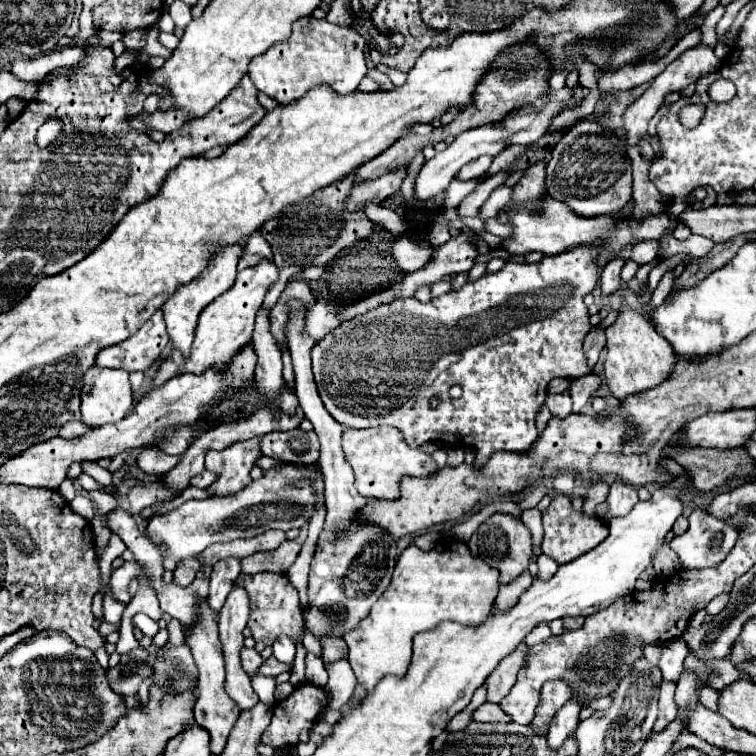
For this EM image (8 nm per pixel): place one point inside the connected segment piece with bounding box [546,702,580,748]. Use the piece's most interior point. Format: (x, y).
(565, 722)

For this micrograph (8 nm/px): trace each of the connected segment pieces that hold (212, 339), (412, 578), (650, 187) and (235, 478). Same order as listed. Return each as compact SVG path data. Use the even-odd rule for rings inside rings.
M262 258L256 266L250 266L242 272L238 272L234 286L226 294L222 294L214 302L210 302L210 306L206 306L206 310L202 310L202 318L198 320L198 330L196 330L196 338L194 338L194 344L192 344L190 358L186 358L186 362L182 362L182 358L178 358L178 354L170 354L162 362L162 366L160 366L160 370L154 378L152 388L160 386L162 382L166 382L172 376L182 374L182 372L200 374L202 370L206 370L210 366L224 368L230 362L230 358L252 338L256 312L260 310L268 288L276 280L278 280L278 266L270 258Z
M444 538L430 552L424 552L418 546L410 544L400 554L394 574L392 574L392 582L382 594L382 598L378 598L378 602L372 606L370 616L366 616L366 620L362 620L344 638L348 644L348 660L358 678L358 684L362 684L366 692L372 692L376 684L388 674L402 678L412 658L412 638L420 632L434 630L440 622L450 620L450 622L458 622L458 624L472 626L472 628L482 626L482 622L486 622L492 610L496 594L498 594L498 570L490 568L480 556L472 556L468 544L456 538L454 540Z
M628 146L628 154L632 158L634 170L634 218L642 220L646 214L666 212L666 204L662 202L662 196L658 194L656 186L652 182L646 182L646 158L650 158L654 150L634 150L632 146Z
M258 438L244 442L234 442L226 450L208 450L206 452L206 470L214 472L218 478L208 486L212 496L230 496L246 488L252 478L250 470L256 466L256 460L262 458Z

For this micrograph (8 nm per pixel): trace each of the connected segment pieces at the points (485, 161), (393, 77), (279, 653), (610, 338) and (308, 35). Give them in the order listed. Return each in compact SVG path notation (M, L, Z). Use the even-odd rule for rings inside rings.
M482 156L482 158L476 158L472 162L468 162L466 166L460 168L460 172L456 174L456 180L472 180L472 178L480 178L488 172L492 164L492 156Z
M378 65L378 66L377 66L377 69L378 69L380 72L388 75L388 77L389 77L390 80L391 80L391 82L392 82L396 87L402 86L402 85L404 84L404 82L406 81L406 74L400 72L399 70L389 68L389 67L386 66L386 65Z
M282 636L278 638L278 642L272 644L272 650L274 650L274 656L280 660L280 662L294 662L294 652L296 652L296 646L294 642L290 642L290 638Z
M622 306L616 322L606 328L604 376L606 376L606 384L612 390L612 394L618 400L622 400L626 398L626 394L648 390L656 386L658 382L666 380L674 364L676 364L676 358L674 358L674 352L670 350L670 342L666 342L666 338L662 338L654 330L648 318L640 316L630 306Z
M304 16L294 22L292 34L286 42L274 44L250 62L248 74L260 92L276 98L280 104L300 98L306 90L318 84L330 84L336 92L348 94L356 90L366 76L364 42L366 40L350 28L330 24L326 18L318 20L314 16Z

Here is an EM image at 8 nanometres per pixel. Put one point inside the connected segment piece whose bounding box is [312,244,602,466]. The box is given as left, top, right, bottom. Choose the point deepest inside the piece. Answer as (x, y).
(502, 338)

